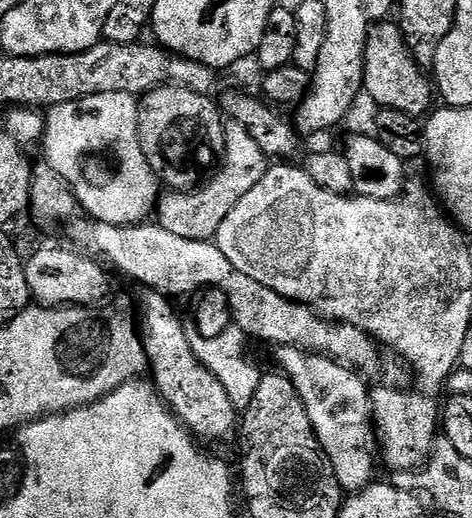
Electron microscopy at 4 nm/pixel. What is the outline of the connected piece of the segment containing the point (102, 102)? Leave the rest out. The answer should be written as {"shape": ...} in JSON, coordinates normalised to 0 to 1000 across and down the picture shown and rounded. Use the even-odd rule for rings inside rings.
{"shape":[[[216,178],[108,207],[93,232],[91,311],[148,355],[169,349],[178,359],[191,357],[195,344],[186,338],[186,303],[193,297],[237,297],[246,332],[186,367],[208,413],[203,417],[235,436],[303,431],[324,415],[343,373],[343,353],[309,309],[297,276],[294,214],[290,183]]]}

